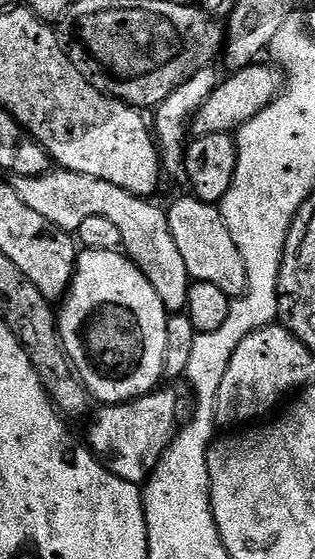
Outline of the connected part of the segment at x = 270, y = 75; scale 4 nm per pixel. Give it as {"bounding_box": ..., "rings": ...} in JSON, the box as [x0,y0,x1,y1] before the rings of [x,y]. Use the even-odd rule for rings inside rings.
{"bounding_box":[188,62,284,137],"rings":[[[255,62],[246,68],[231,71],[223,79],[222,83],[208,94],[208,102],[200,106],[200,110],[190,121],[188,128],[195,137],[207,136],[208,134],[231,134],[237,133],[239,128],[244,127],[260,110],[264,110],[276,97],[284,91],[284,76],[273,63]]]}

